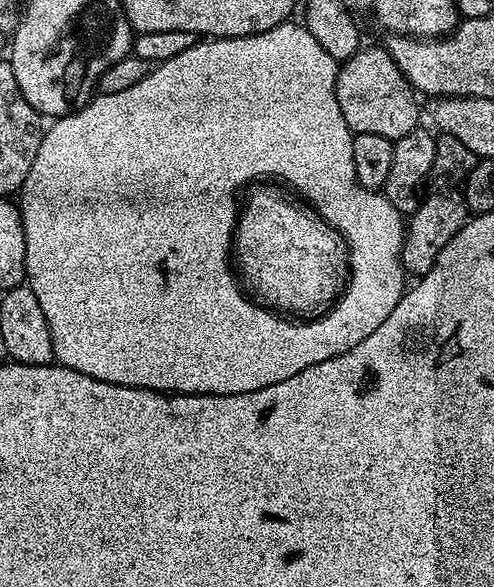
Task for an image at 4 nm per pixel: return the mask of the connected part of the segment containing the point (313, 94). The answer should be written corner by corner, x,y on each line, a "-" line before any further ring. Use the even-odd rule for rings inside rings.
285,22
274,26
274,30
266,30
262,34
254,34
253,36
239,36
238,38
226,38
225,40
219,38
201,39
194,46
190,46
190,50
182,50
182,54
174,54
174,58
170,58
170,62
162,62
155,65
148,72
146,78
142,78
142,82
134,82
134,86
130,86
126,90
118,90
118,94
93,95
86,107
78,108
75,112
67,116
53,119
49,123
52,125
47,125
42,142
38,146
38,158
34,158
34,166
30,166
30,174
26,174
26,182
20,187
18,207
20,217
24,223
24,241
26,242
26,258
24,259
26,286
30,290
34,290
34,298
38,298
38,303
42,306
42,314
46,314
46,326
50,326
50,342
54,342
55,363
70,370
78,370
78,374
90,374
90,378
98,378
102,382
110,382
111,384
126,386
127,388
149,388
151,392
166,392
182,396
246,394
254,390
262,390
262,386
274,386
274,382
286,382
286,378
291,378
293,374
298,374
298,370
306,370
306,366
314,366
318,362
326,362
326,358
334,358
338,354
342,354
346,350
358,346
358,342
362,342
362,338
367,338
368,335
374,334
374,330
378,330
378,326
382,326
382,322
386,322
387,316
390,315
390,310
394,310
394,306
398,306
398,302
404,297
406,291
406,283
404,284
406,273
403,264
400,263
400,251
404,245
404,236
406,233
402,214
379,191
371,188
362,188
360,187
360,183
356,181
356,175
354,174
354,150
352,149
352,137
354,133
346,126
346,118
342,118
342,110
338,106
338,98
336,97
338,61
330,58
330,54
326,54
326,50
322,50
322,45
314,39
314,34
310,34
310,30
304,27
303,23
292,23
-
259,176
277,176
278,179
285,180
290,187
297,188
305,196
303,199
311,205
316,215
322,217
335,232
341,232
344,236
344,240
348,244
350,262
392,260
392,264
350,264
350,275
346,281
346,291
341,295
338,306
334,306
326,315
315,320
297,322
295,319
285,318
283,315
277,314
253,302
242,291
241,285
234,275
234,268
230,263
230,253
234,248
234,233
238,219
236,191
243,184
248,184
251,180
258,179

